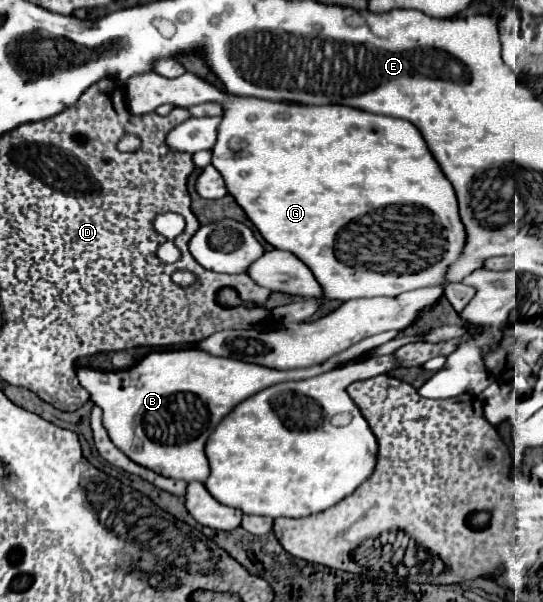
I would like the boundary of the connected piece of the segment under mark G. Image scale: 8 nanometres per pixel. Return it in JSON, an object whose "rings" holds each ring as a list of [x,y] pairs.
{"rings":[[[153,73],[153,75],[137,75],[135,79],[127,81],[125,105],[127,105],[129,113],[133,113],[133,115],[151,113],[163,103],[197,105],[197,103],[207,103],[207,101],[217,101],[217,103],[223,103],[223,107],[225,107],[225,115],[223,115],[223,121],[221,121],[221,127],[217,133],[217,143],[213,147],[213,161],[211,163],[219,169],[219,173],[223,175],[223,179],[227,183],[229,193],[243,207],[243,211],[247,213],[251,223],[263,235],[263,239],[269,241],[275,249],[285,249],[285,251],[295,253],[315,273],[315,277],[323,285],[323,291],[325,291],[323,297],[337,297],[337,299],[347,301],[347,299],[357,299],[357,297],[377,297],[377,295],[387,295],[387,293],[403,293],[403,291],[443,283],[447,267],[453,261],[457,261],[459,251],[465,249],[467,233],[465,233],[465,225],[461,223],[461,217],[459,217],[455,189],[449,183],[449,179],[443,175],[439,163],[435,161],[435,157],[431,155],[431,151],[423,139],[423,135],[419,133],[419,129],[413,123],[409,123],[405,119],[397,119],[397,117],[375,115],[375,113],[361,111],[361,109],[347,107],[347,105],[289,105],[289,103],[273,103],[273,101],[263,101],[263,99],[251,99],[251,97],[231,97],[231,95],[219,91],[217,87],[213,87],[211,83],[199,79],[193,73],[185,73],[177,79],[167,79],[167,77]]]}

